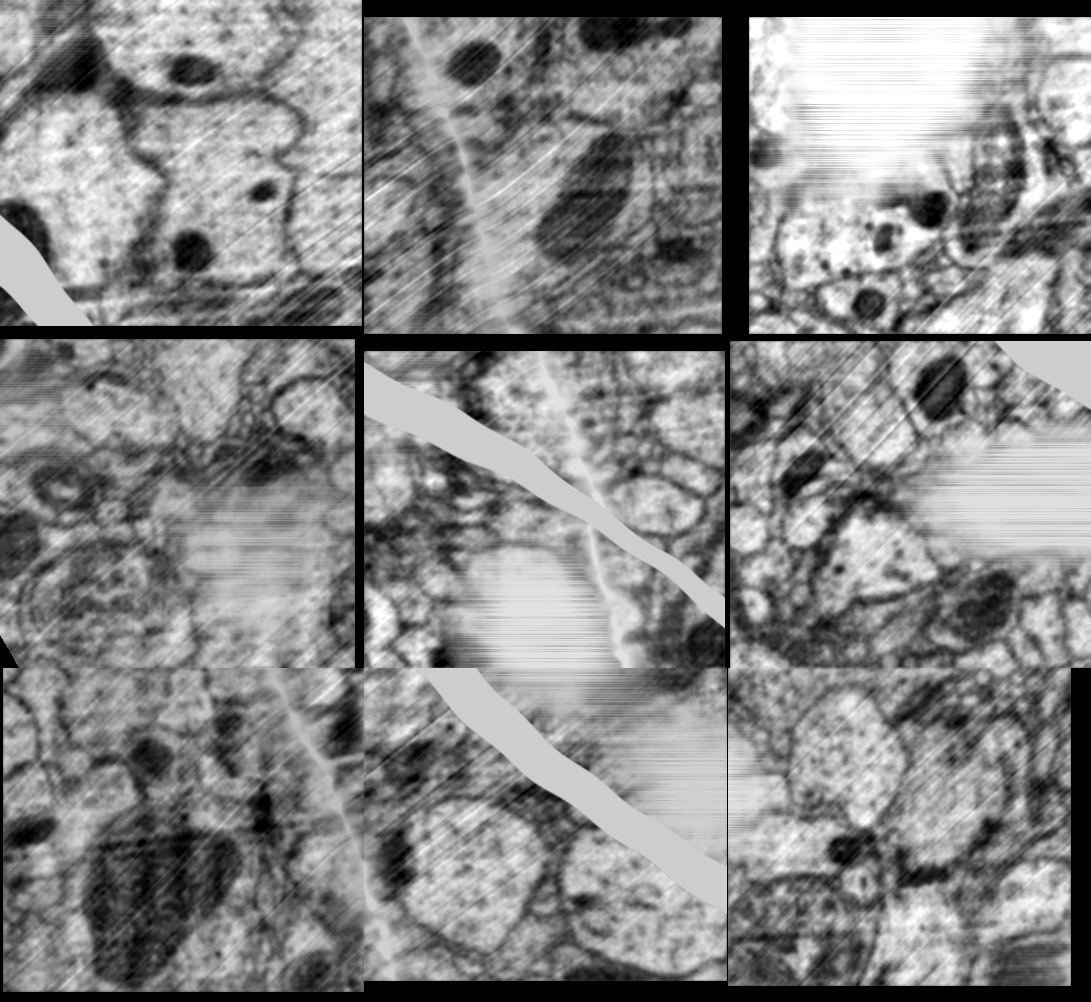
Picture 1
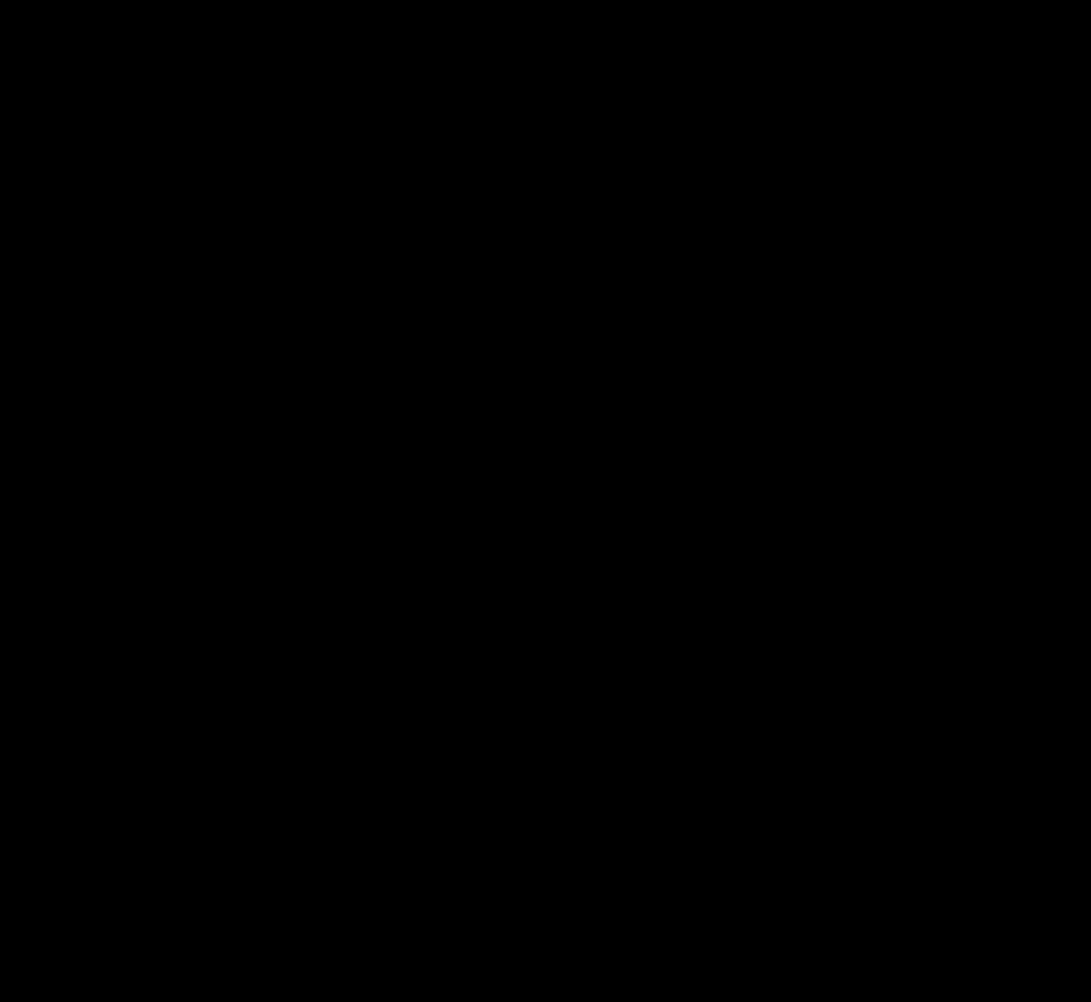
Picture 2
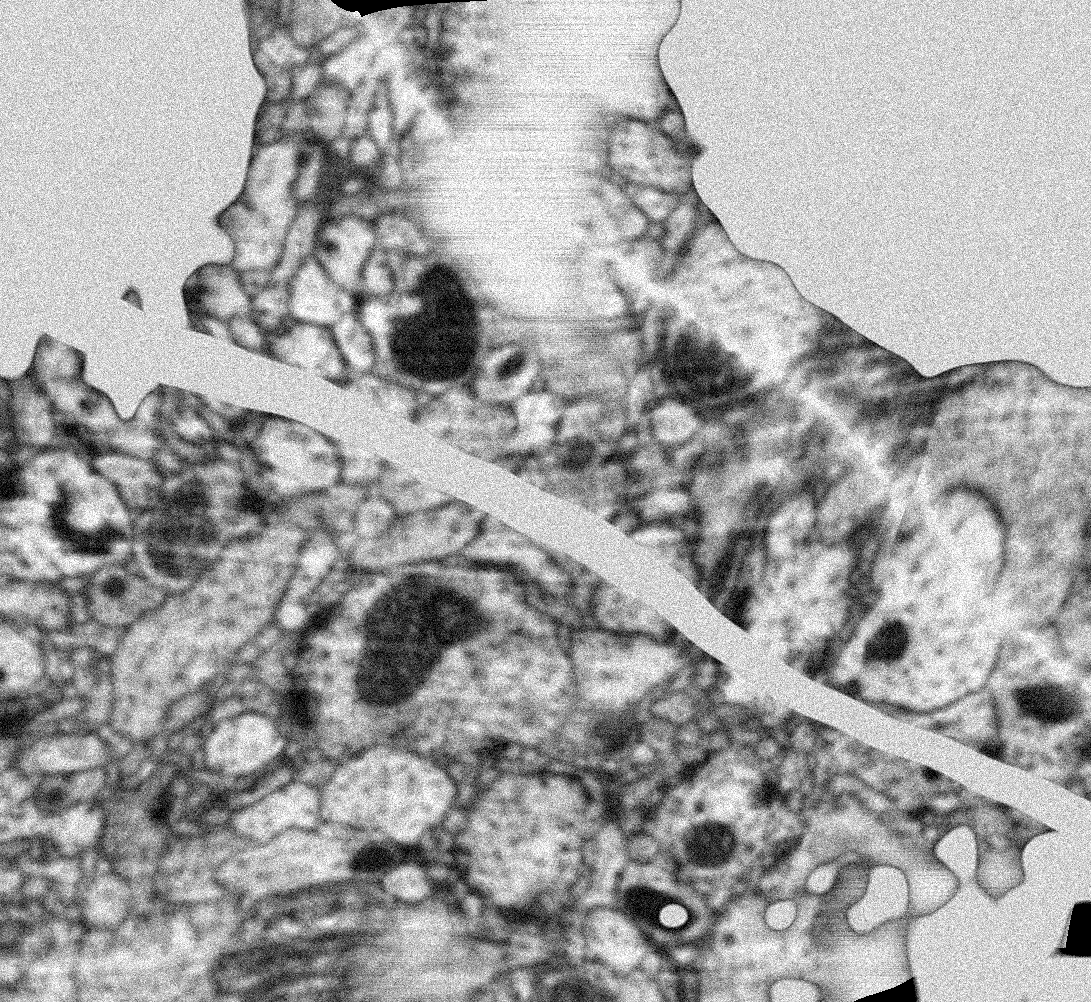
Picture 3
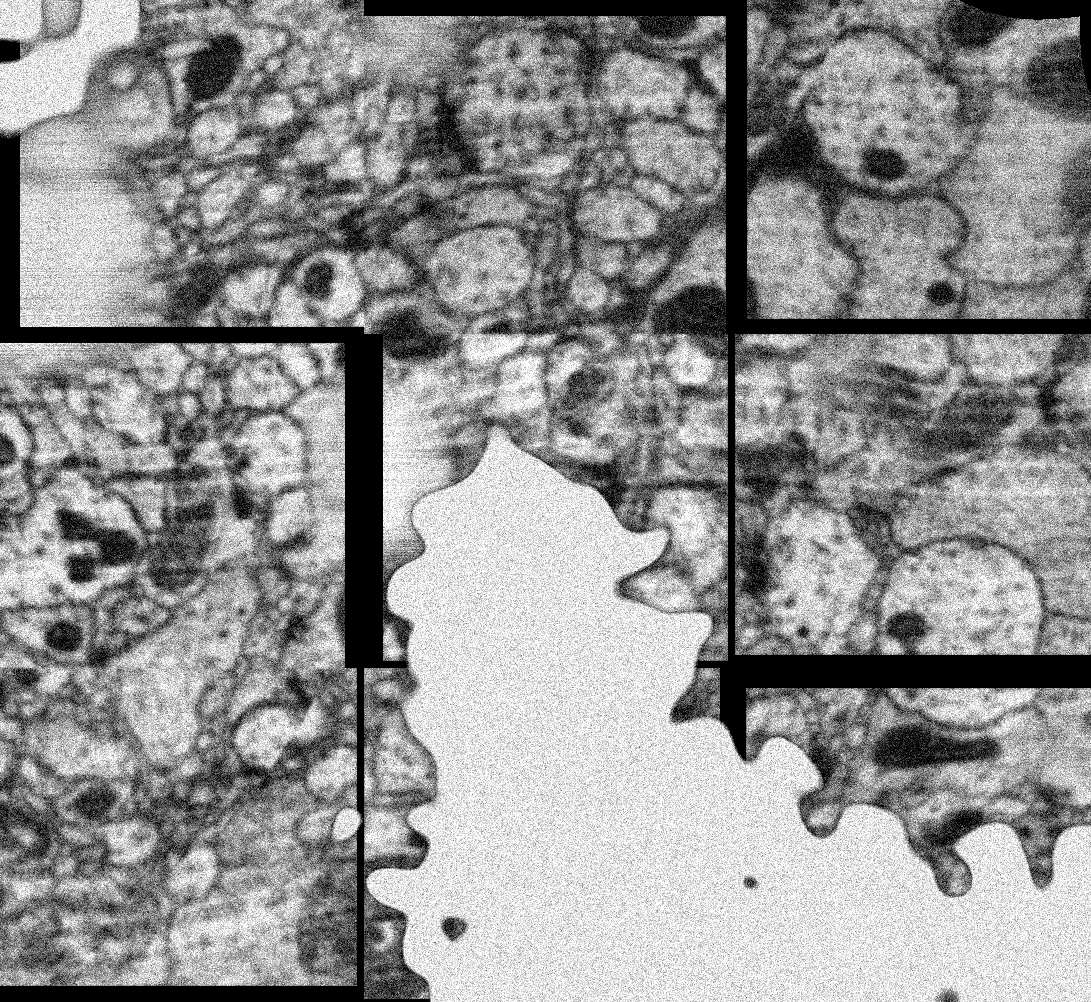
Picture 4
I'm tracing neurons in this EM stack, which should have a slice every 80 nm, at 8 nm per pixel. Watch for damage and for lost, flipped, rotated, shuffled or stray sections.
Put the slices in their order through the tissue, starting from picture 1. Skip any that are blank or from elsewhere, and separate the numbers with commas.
1, 4, 3

